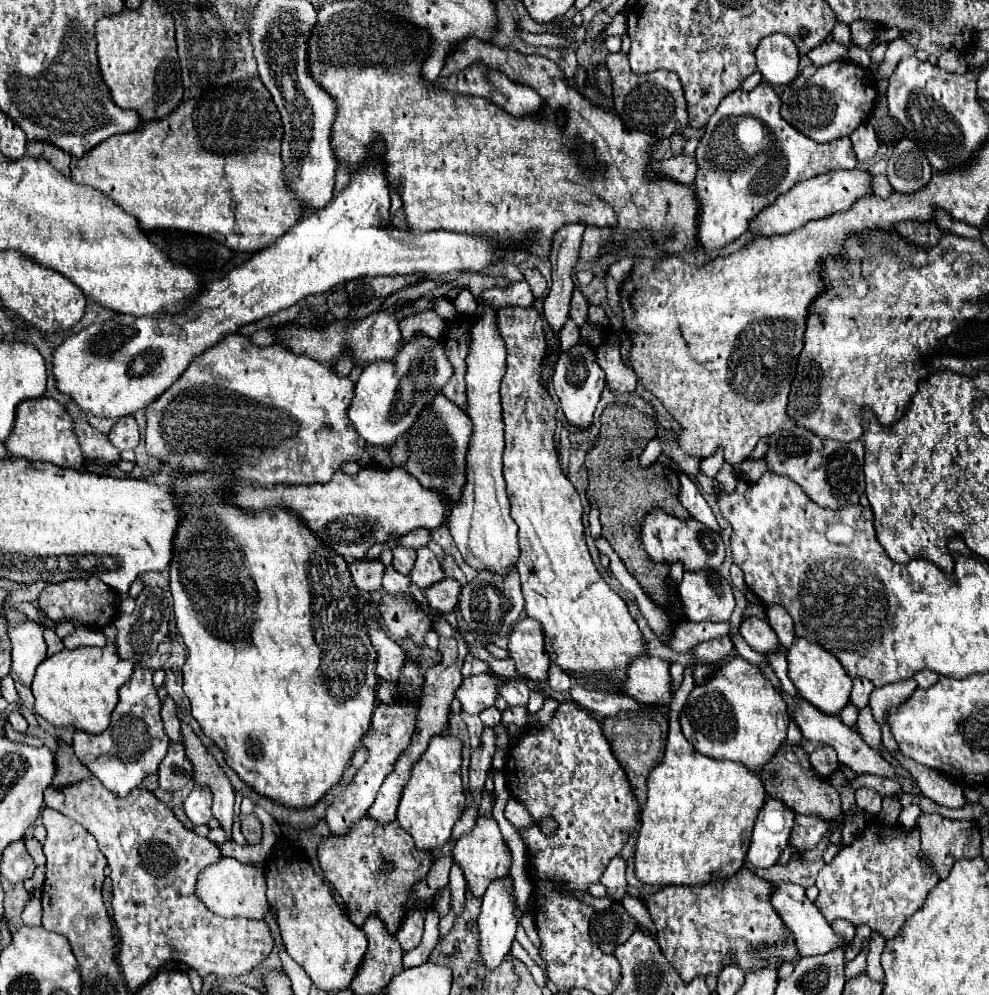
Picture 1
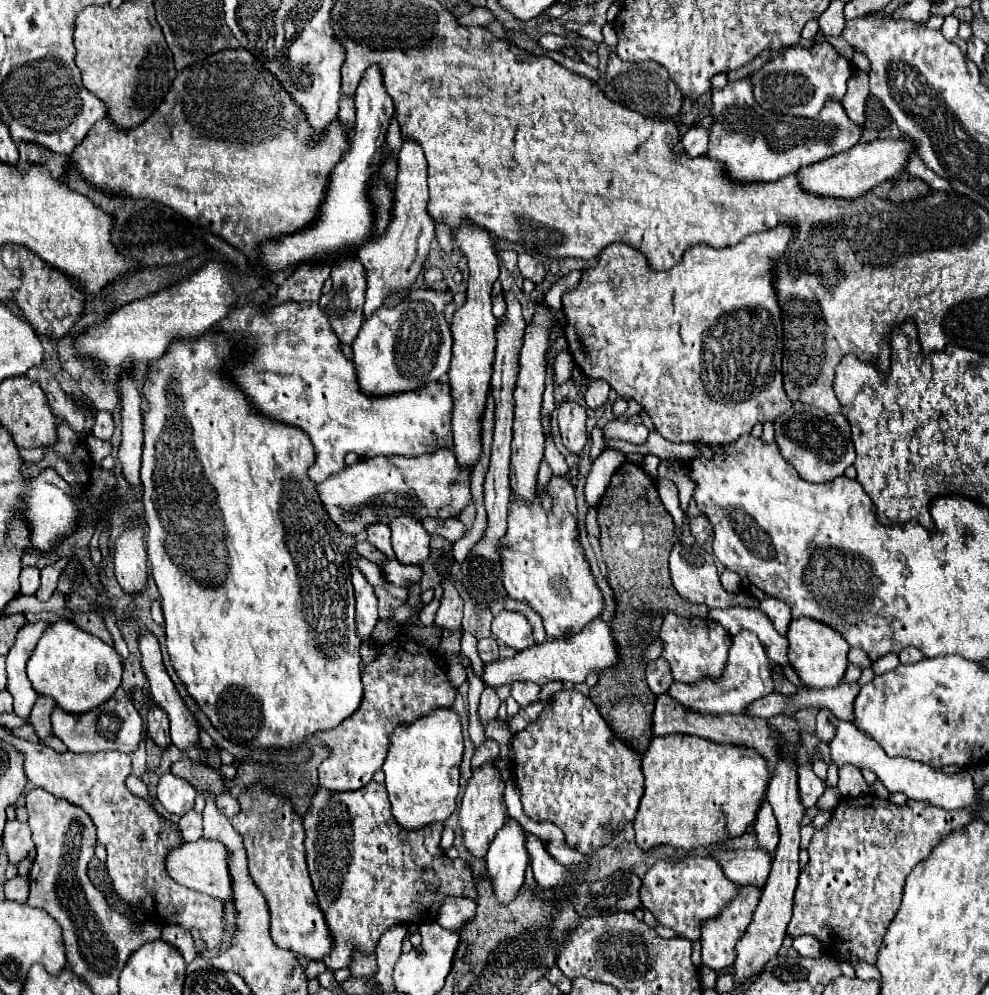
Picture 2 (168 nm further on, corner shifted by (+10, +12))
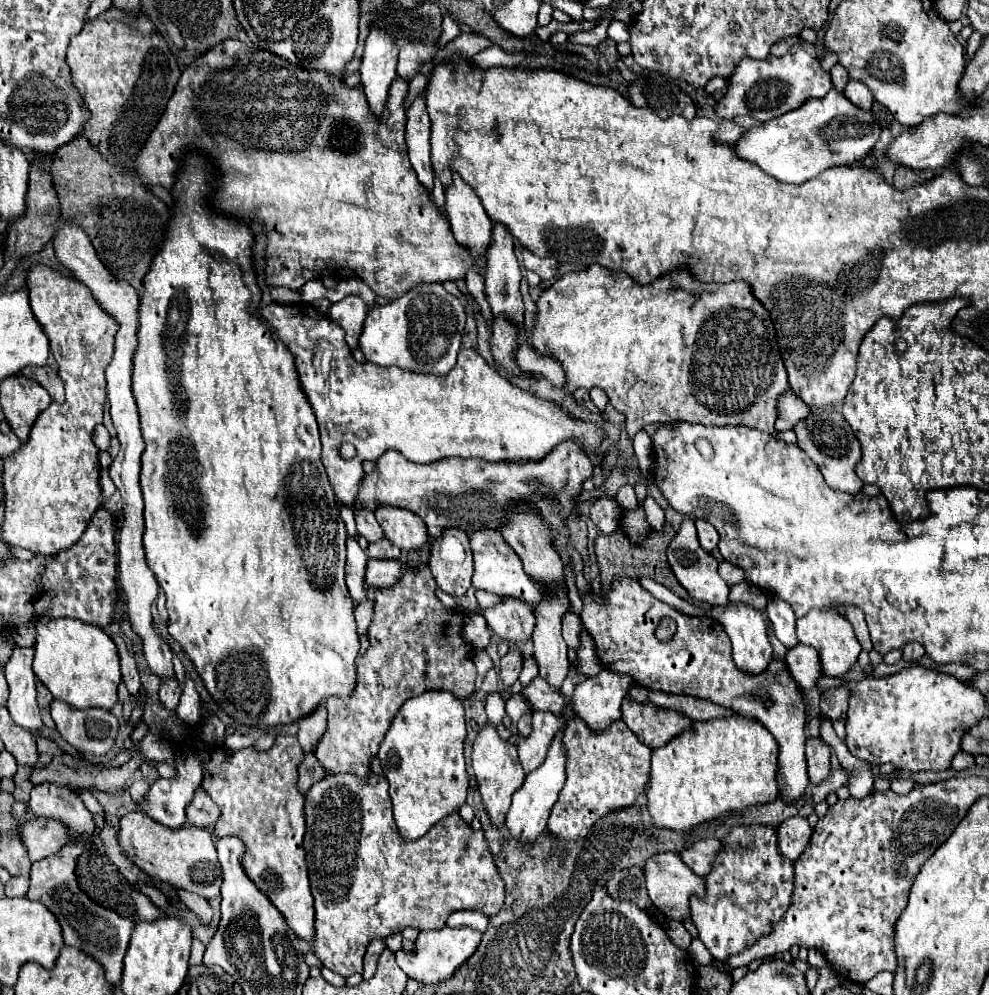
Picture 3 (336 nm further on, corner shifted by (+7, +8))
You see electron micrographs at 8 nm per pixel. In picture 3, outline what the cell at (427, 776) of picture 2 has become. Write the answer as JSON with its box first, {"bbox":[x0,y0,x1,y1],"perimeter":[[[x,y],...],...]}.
{"bbox":[378,691,468,841],"perimeter":[[[426,691],[422,697],[406,701],[396,713],[382,745],[378,759],[382,763],[384,775],[390,783],[390,797],[394,803],[394,821],[398,825],[400,837],[404,841],[420,839],[432,825],[450,813],[460,811],[466,803],[468,775],[464,769],[464,741],[466,741],[466,715],[462,703],[448,691]]]}

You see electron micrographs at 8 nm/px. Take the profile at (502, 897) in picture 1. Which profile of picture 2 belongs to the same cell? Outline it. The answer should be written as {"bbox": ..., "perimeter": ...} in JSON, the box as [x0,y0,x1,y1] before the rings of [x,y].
{"bbox":[487,817,529,903],"perimeter":[[[511,817],[495,835],[487,853],[487,875],[493,881],[495,895],[509,903],[525,883],[529,853],[525,849],[525,829]]]}

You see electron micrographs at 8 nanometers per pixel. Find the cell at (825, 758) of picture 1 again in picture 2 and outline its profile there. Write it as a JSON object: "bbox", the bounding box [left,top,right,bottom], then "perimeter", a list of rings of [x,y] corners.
{"bbox":[815,709,839,743],"perimeter":[[[819,709],[819,713],[817,713],[817,727],[815,727],[819,741],[829,743],[835,737],[837,725],[839,725],[839,719],[829,709]]]}

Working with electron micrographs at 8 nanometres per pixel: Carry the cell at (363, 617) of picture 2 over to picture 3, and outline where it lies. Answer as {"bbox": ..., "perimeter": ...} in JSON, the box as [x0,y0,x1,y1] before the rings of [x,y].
{"bbox":[346,537,368,603],"perimeter":[[[348,537],[346,541],[348,561],[346,561],[346,585],[350,591],[350,597],[356,603],[362,603],[368,599],[366,593],[366,581],[364,581],[364,565],[368,565],[366,551],[360,549],[356,537]]]}

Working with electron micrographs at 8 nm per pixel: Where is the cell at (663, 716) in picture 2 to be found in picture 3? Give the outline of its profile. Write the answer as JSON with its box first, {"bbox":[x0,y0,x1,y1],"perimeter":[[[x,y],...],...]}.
{"bbox":[622,699,694,749],"perimeter":[[[624,699],[622,721],[634,731],[634,735],[650,749],[664,747],[680,731],[688,731],[694,723],[690,717],[676,709],[664,709],[654,703],[634,703]]]}

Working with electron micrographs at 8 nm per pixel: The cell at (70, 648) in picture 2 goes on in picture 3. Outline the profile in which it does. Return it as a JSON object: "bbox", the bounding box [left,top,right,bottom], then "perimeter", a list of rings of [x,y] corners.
{"bbox":[34,619,122,709],"perimeter":[[[50,619],[38,623],[34,673],[48,687],[54,699],[64,701],[76,709],[112,709],[116,703],[116,687],[122,679],[118,651],[114,641],[96,625],[76,619]]]}

